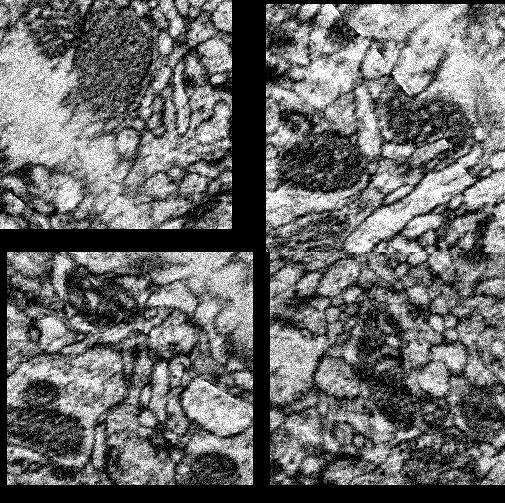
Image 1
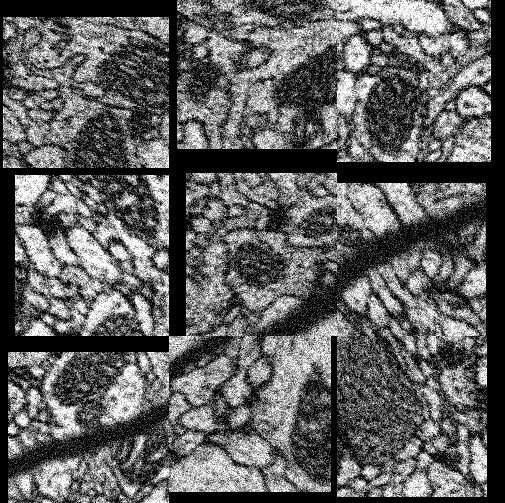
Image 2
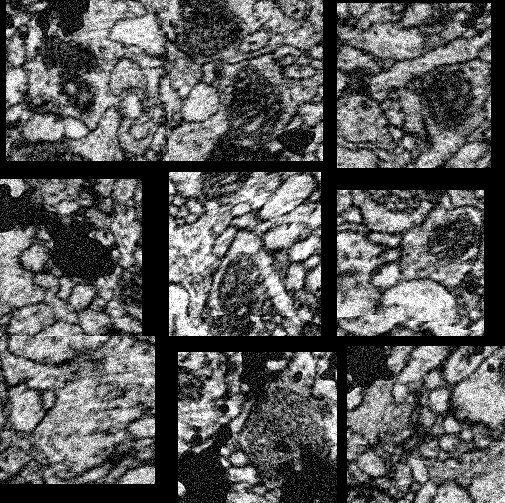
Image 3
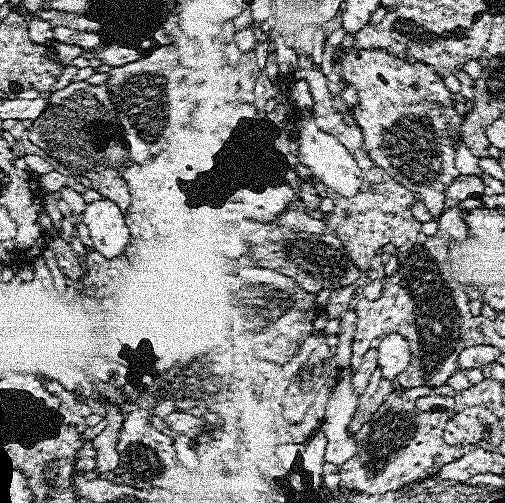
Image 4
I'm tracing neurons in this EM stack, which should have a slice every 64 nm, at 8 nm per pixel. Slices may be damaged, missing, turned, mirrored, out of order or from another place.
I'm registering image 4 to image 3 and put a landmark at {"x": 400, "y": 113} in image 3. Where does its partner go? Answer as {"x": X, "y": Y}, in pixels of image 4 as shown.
{"x": 88, "y": 453}

